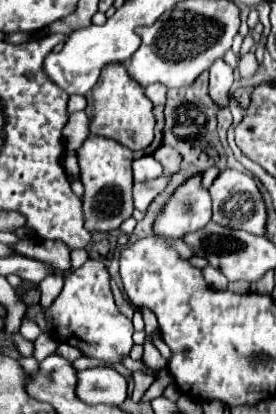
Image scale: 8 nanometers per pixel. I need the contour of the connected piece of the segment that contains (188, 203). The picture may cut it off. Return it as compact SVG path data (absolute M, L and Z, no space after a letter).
M194 174L172 192L160 210L152 232L166 238L184 238L186 234L204 228L210 222L210 216L210 194L202 186L202 174Z

